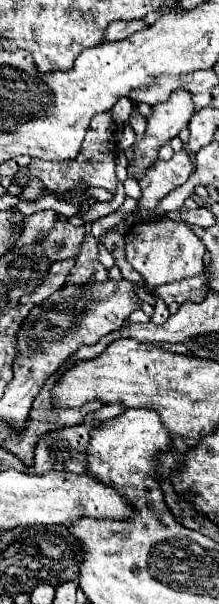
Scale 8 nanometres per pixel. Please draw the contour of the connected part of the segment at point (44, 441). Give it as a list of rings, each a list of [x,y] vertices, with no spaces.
[[[80,423],[72,427],[60,427],[42,435],[36,443],[32,473],[42,475],[52,469],[88,473],[86,445],[90,441],[90,431],[94,431],[98,425],[102,423]]]

